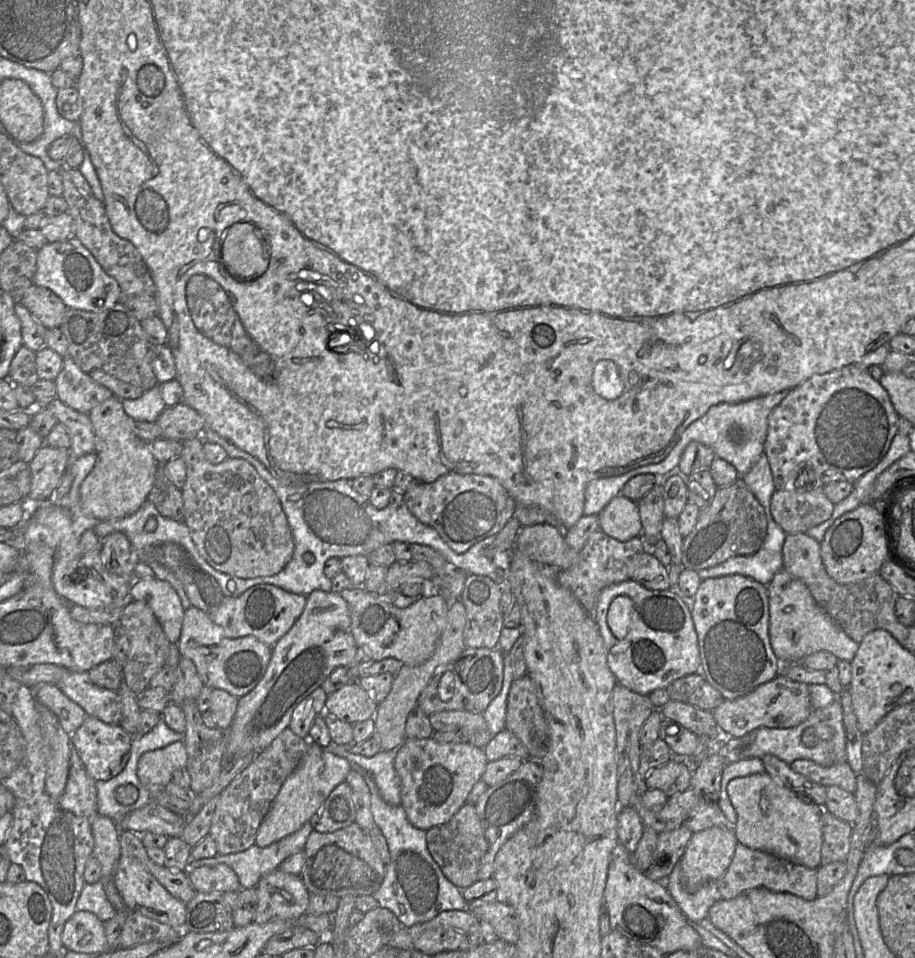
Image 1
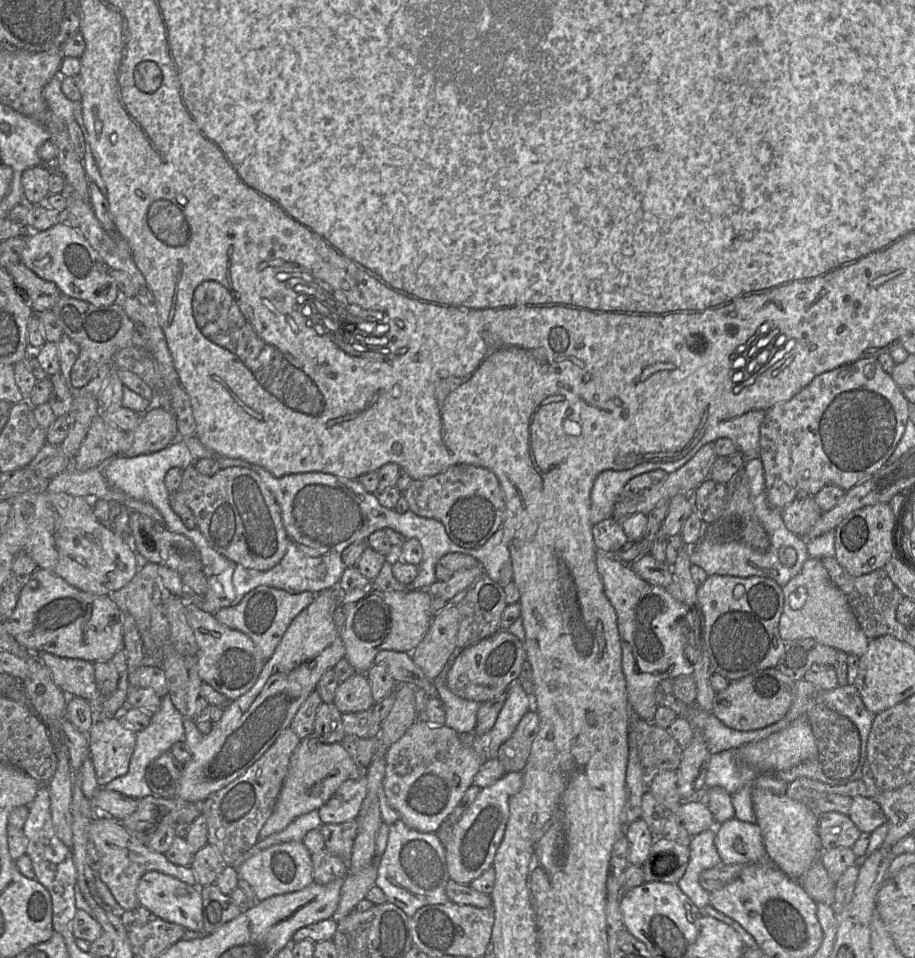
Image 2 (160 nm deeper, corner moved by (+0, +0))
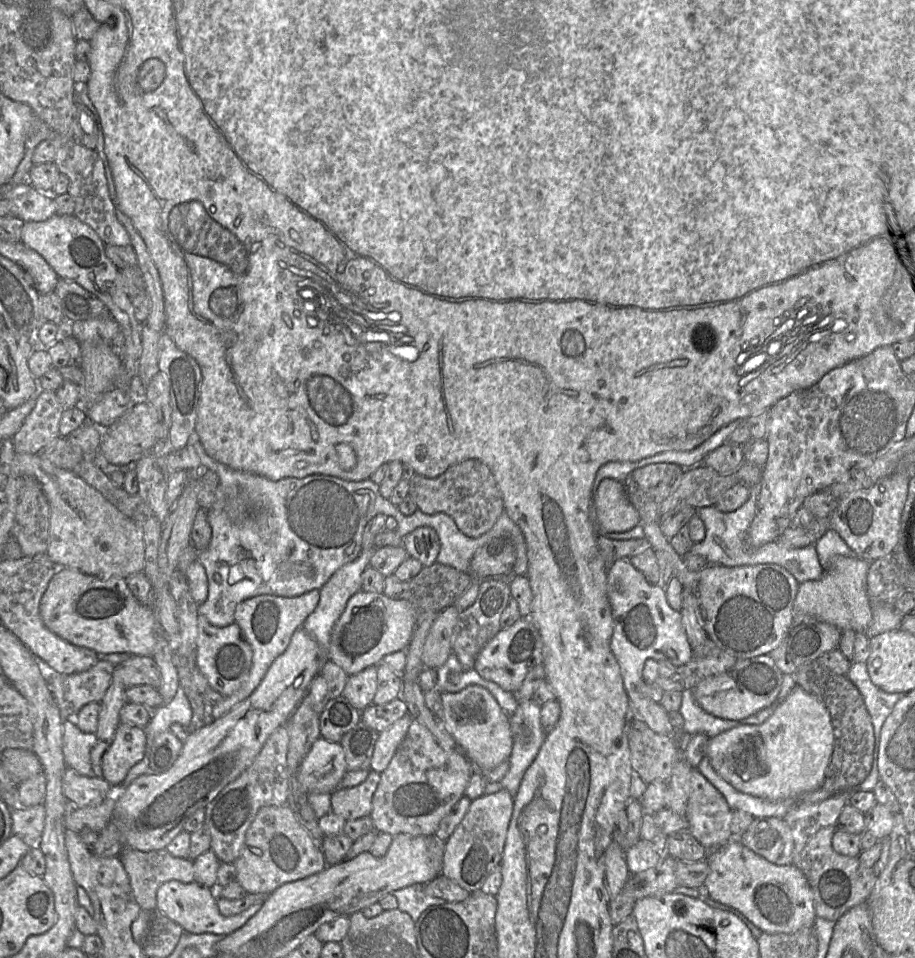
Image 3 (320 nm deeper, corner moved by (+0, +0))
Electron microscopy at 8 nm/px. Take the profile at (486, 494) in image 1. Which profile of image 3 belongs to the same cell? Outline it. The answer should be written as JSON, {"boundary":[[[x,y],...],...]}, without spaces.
{"boundary":[[[476,459],[456,463],[436,478],[415,474],[409,480],[409,496],[425,514],[450,516],[458,529],[470,538],[478,538],[488,532],[504,511],[502,494],[493,474],[486,464]]]}

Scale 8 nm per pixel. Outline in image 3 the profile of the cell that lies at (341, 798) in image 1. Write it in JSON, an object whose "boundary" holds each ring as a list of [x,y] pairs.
{"boundary":[[[370,770],[361,784],[333,791],[331,812],[343,817],[346,821],[370,816],[372,799],[379,784],[380,775],[381,773]]]}

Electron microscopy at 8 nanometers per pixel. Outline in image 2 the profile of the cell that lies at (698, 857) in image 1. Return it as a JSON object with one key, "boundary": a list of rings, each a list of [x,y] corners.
{"boundary":[[[736,818],[717,825],[715,846],[722,863],[761,863],[768,860],[761,830],[756,823]]]}

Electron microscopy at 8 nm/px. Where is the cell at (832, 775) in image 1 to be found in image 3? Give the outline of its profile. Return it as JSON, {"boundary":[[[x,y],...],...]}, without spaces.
{"boundary":[[[851,789],[819,803],[798,804],[783,817],[794,840],[792,865],[803,872],[812,889],[816,916],[832,922],[837,921],[849,909],[866,902],[876,881],[873,868],[863,867],[858,857],[841,855],[832,847],[837,820],[852,798],[848,795],[853,792],[849,791]]]}

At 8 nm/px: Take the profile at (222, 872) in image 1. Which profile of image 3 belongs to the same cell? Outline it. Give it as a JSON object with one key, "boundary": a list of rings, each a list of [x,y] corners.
{"boundary":[[[170,880],[163,883],[157,890],[156,911],[192,934],[212,933],[227,936],[241,928],[263,905],[263,903],[256,903],[239,914],[226,917],[219,912],[217,898],[216,889],[203,887],[197,882],[182,883]]]}

